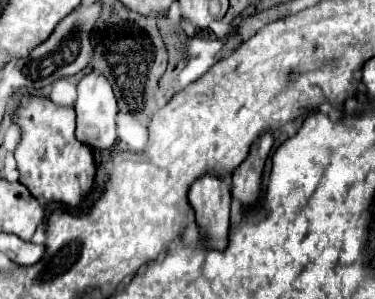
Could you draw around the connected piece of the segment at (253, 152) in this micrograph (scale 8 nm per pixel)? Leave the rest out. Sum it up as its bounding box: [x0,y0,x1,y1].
[232,131,276,205]

